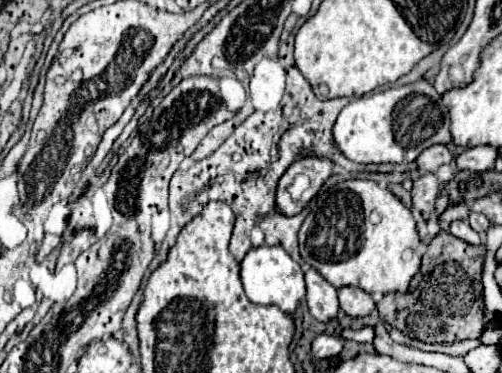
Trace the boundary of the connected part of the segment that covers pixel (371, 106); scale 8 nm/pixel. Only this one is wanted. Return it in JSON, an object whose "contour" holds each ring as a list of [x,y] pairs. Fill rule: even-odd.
{"contour":[[[426,79],[350,101],[338,115],[332,133],[336,147],[354,163],[410,163],[430,145],[452,141],[446,105]]]}

